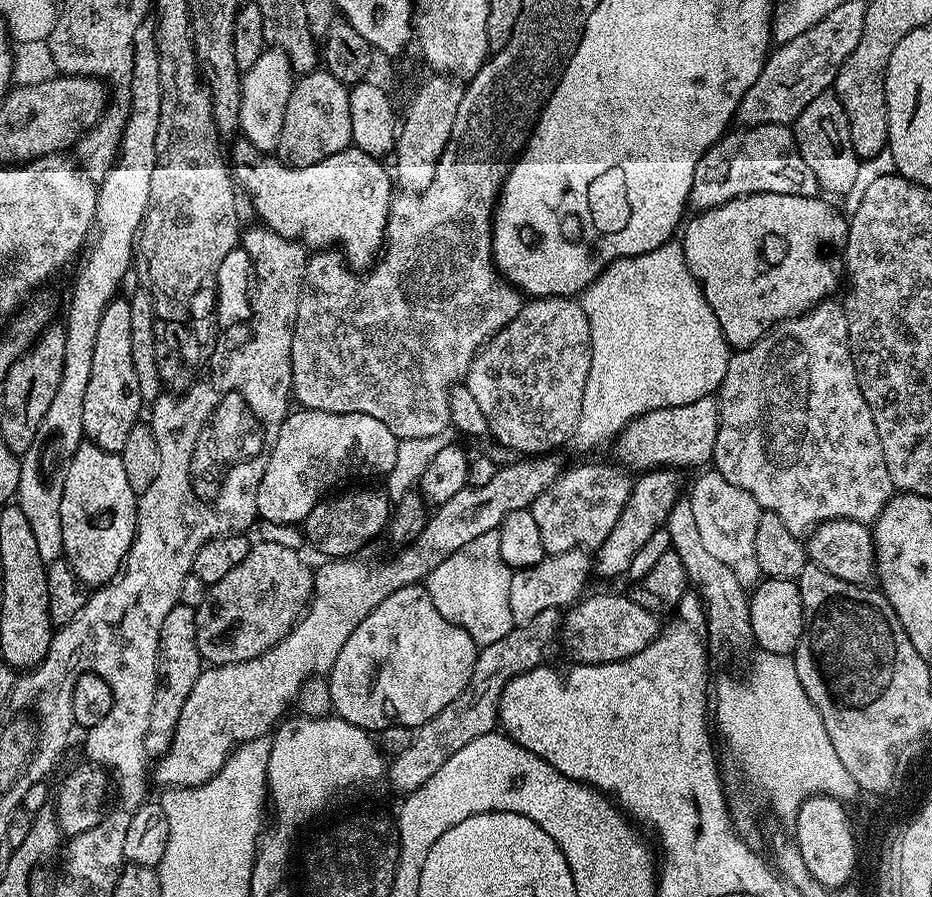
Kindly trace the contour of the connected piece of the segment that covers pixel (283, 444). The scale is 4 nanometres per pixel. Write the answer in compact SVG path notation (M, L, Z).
M309 408L289 411L282 422L282 430L278 430L278 442L274 442L274 450L268 455L262 482L258 482L257 517L271 523L303 525L316 504L324 500L333 491L331 488L355 466L356 459L360 459L362 475L368 476L373 472L379 478L386 477L394 467L399 444L390 426L386 426L386 422L378 422L378 418L370 418L370 414L338 414Z

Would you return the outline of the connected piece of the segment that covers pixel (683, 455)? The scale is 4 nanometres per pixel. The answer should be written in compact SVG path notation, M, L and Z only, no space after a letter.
M715 395L698 398L686 406L650 410L644 416L629 420L614 441L616 456L625 469L651 470L654 468L703 469L712 464L714 442L718 442L720 406Z

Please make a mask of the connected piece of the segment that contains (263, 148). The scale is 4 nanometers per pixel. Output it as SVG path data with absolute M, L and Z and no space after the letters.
M269 47L252 65L249 66L240 78L240 119L238 121L239 131L244 131L243 139L251 144L253 149L260 154L268 154L271 150L279 149L280 135L282 134L282 118L286 118L286 102L290 102L294 73L286 54L280 49Z

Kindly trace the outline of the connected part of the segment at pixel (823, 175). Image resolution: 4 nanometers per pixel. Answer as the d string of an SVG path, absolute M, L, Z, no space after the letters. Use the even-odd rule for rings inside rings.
M827 90L818 94L805 109L798 114L794 123L796 145L810 166L814 178L818 178L821 189L829 197L843 198L854 186L861 157L854 150L854 142L850 142L850 126L846 118L846 110L842 110L842 102L837 98L835 91Z

